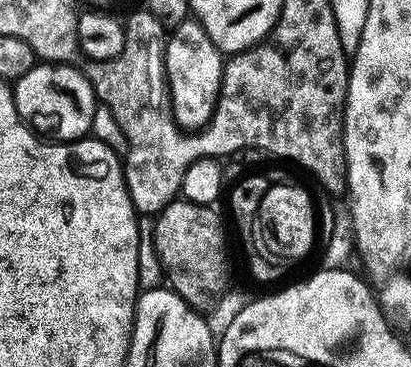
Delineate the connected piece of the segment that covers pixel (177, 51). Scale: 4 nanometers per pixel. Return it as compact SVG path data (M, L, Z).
M186 19L170 32L164 53L171 109L180 128L197 131L210 121L218 104L225 64L222 53L209 39L208 33L196 19Z

